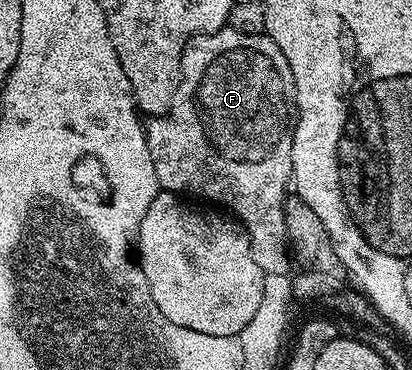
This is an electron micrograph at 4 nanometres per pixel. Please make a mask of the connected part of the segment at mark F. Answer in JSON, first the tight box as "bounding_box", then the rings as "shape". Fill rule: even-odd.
{"bounding_box":[145,27,297,276],"shape":[[[224,27],[190,37],[180,66],[191,67],[191,75],[180,78],[179,90],[166,114],[152,116],[145,125],[149,155],[153,155],[153,171],[157,171],[160,190],[176,195],[192,193],[232,209],[247,230],[257,267],[261,267],[264,275],[288,276],[293,269],[293,258],[283,205],[293,181],[293,135],[297,120],[295,80],[289,59],[285,59],[281,47],[277,47],[266,32],[242,33]]]}

